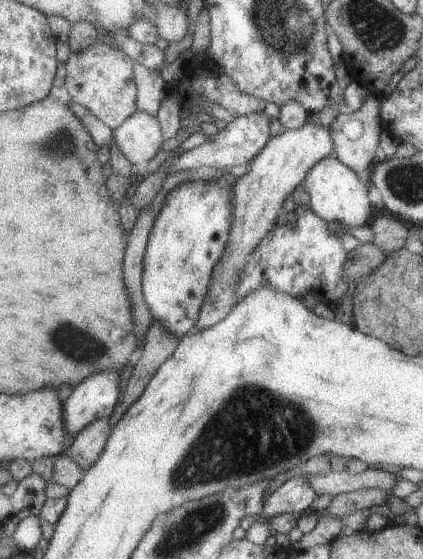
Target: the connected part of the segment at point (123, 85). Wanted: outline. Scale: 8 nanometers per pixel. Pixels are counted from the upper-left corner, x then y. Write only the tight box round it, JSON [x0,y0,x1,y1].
[66,42,138,131]

